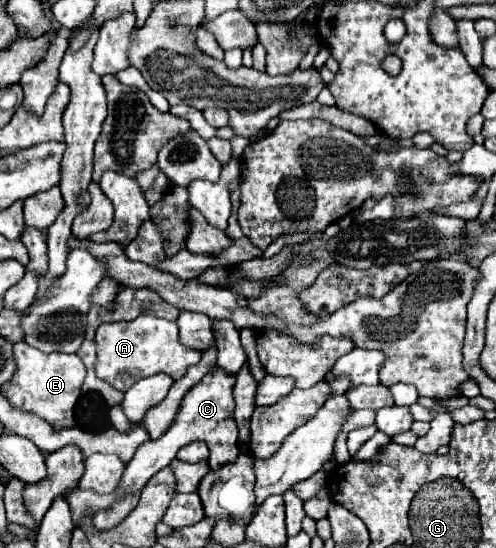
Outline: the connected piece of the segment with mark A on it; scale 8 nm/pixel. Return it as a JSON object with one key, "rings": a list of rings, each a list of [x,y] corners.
{"rings":[[[148,313],[136,317],[134,321],[120,321],[98,327],[94,341],[98,345],[96,375],[120,391],[126,391],[138,379],[156,373],[168,373],[172,379],[180,379],[190,365],[196,365],[200,361],[200,351],[180,343],[176,321],[160,319]]]}

